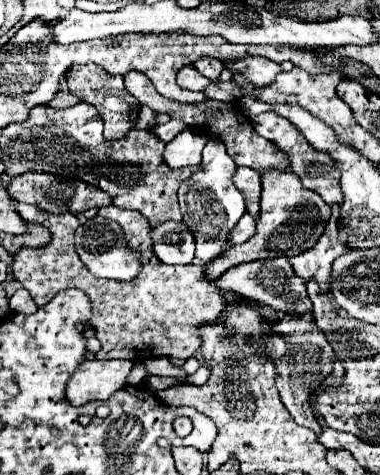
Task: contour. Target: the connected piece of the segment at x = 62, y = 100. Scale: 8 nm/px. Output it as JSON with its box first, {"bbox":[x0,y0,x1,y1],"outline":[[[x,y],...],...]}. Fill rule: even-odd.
{"bbox":[48,81,78,109],"outline":[[[60,81],[60,91],[54,95],[54,99],[48,103],[50,107],[54,107],[54,109],[66,109],[66,107],[72,107],[72,105],[76,105],[78,103],[78,99],[74,97],[74,95],[70,95],[70,93],[66,93],[68,91],[68,87],[66,87],[66,81]]]}

